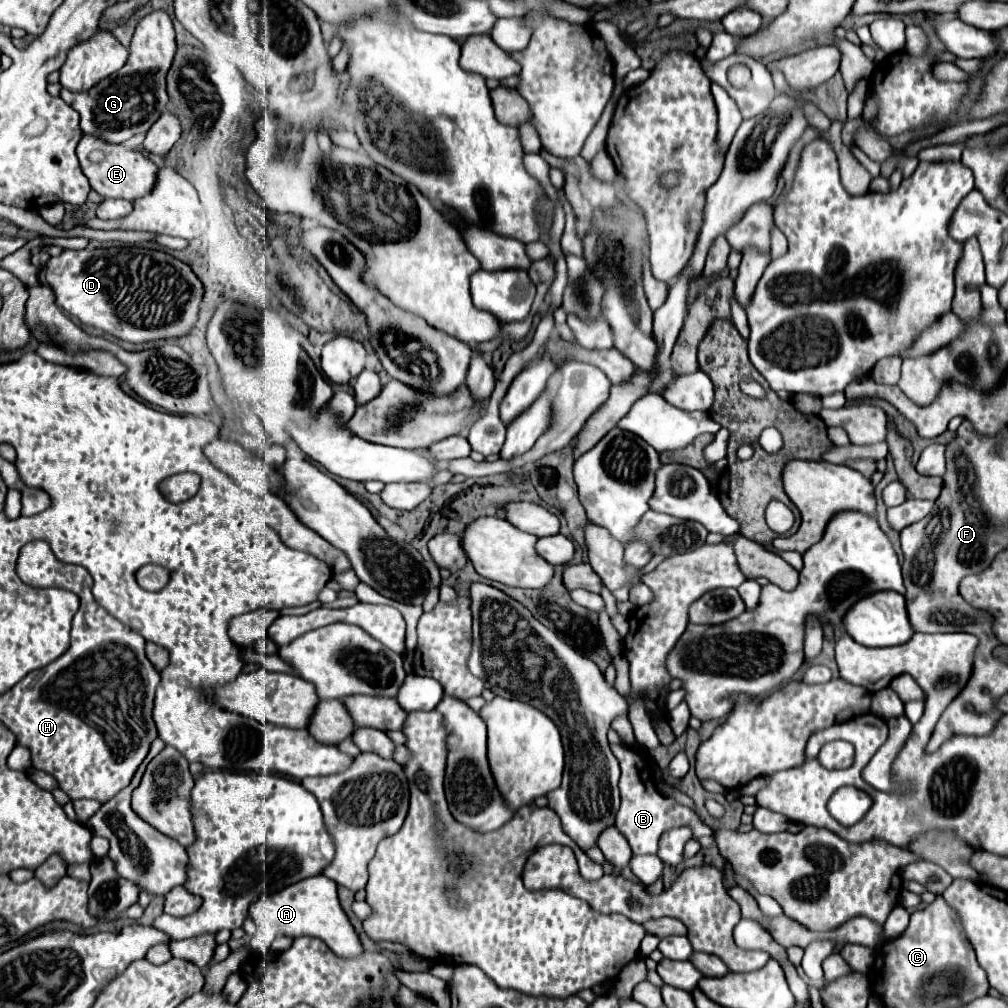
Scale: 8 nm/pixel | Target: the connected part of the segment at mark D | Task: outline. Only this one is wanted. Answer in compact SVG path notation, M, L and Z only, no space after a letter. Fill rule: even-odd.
M138 246L64 250L60 256L48 260L46 280L54 288L58 306L64 308L66 314L126 342L154 342L168 338L176 340L188 336L196 324L198 310L204 300L204 284L188 264L166 252Z

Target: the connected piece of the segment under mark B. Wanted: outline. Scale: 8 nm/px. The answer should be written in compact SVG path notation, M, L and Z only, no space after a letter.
M612 744L610 748L612 748L612 752L618 752L618 762L622 768L622 776L620 776L618 784L621 804L618 814L616 814L616 828L620 830L620 834L624 834L624 838L628 840L628 844L636 856L656 854L660 836L666 830L676 828L676 826L688 826L696 840L702 836L714 834L714 830L710 826L706 826L692 810L676 804L674 800L670 800L660 793L654 778L654 766L648 760L644 760L636 750L628 748L626 744Z

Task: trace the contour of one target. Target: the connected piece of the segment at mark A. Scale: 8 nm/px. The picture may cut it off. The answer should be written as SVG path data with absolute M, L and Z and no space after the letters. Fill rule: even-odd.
M322 874L312 876L308 880L300 880L272 896L262 896L260 900L256 900L256 906L250 908L250 916L254 918L254 922L258 926L272 932L272 934L268 934L270 938L314 936L314 938L320 938L322 942L326 942L326 946L340 958L356 958L356 956L364 954L362 940L360 940L358 932L354 930L350 918L346 916L346 912L340 906L336 882L328 880Z

